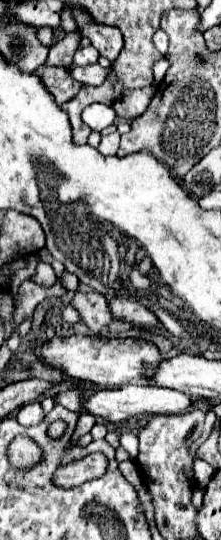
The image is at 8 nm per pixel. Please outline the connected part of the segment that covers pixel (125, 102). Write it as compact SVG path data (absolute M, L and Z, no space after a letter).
M109 66L107 68L107 78L103 84L99 86L83 86L77 96L73 96L69 102L65 102L61 108L69 114L71 126L73 126L73 140L77 144L85 144L91 128L81 120L81 112L85 106L99 102L99 104L107 104L111 106L119 118L125 120L133 120L137 116L141 116L141 112L145 112L145 108L149 106L149 100L153 98L155 88L147 86L143 90L129 90L123 88L123 84L119 82L115 70Z

